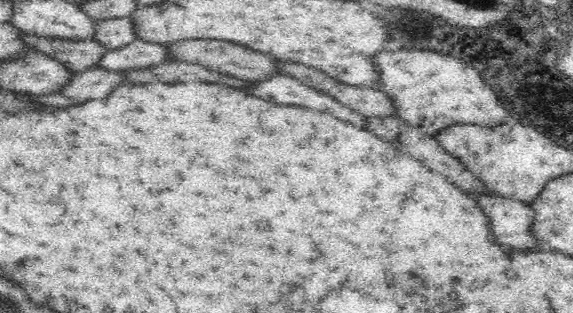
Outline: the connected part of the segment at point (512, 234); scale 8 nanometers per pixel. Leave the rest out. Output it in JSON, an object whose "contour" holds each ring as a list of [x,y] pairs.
{"contour":[[[477,194],[475,200],[487,214],[497,244],[523,250],[535,248],[535,242],[531,242],[531,236],[527,234],[527,222],[531,222],[531,210],[527,210],[527,203],[509,200],[497,194]]]}

